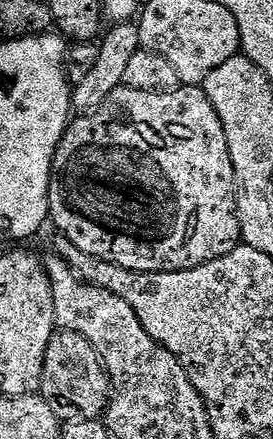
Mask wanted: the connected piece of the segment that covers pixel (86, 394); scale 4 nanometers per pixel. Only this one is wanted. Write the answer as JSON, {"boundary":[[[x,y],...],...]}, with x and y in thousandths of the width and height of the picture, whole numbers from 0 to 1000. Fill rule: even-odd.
{"boundary":[[[212,752],[172,786],[150,852],[154,909],[209,938],[227,959],[289,954],[366,957],[396,938],[407,916],[407,875],[370,811],[282,754]]]}

